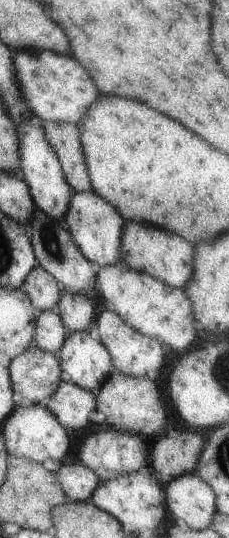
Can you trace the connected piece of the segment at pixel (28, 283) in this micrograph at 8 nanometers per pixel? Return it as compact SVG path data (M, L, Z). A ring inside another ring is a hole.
M41 265L33 267L31 273L25 277L22 288L29 296L31 303L41 311L53 310L61 299L60 283Z

